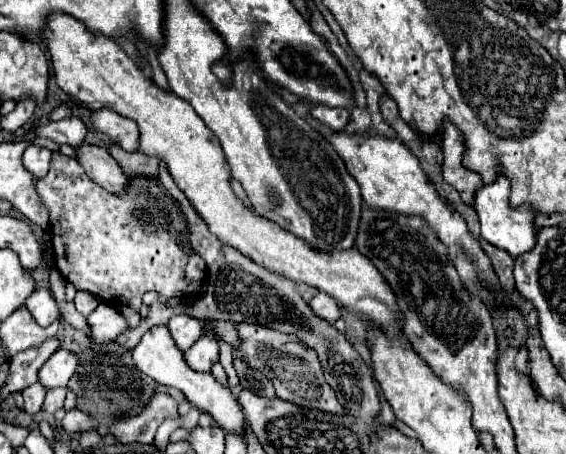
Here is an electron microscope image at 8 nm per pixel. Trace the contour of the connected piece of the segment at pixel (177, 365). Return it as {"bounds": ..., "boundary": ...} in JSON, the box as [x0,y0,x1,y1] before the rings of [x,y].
{"bounds":[133,325,245,435],"boundary":[[[155,325],[141,337],[137,347],[133,349],[133,361],[145,375],[155,379],[157,383],[167,385],[167,387],[175,387],[181,393],[185,393],[185,397],[187,397],[187,401],[191,405],[199,407],[201,411],[207,411],[225,431],[243,435],[243,431],[245,431],[245,417],[243,417],[243,411],[241,411],[237,399],[233,397],[233,393],[229,389],[221,387],[211,373],[197,373],[197,371],[193,371],[185,363],[183,353],[173,343],[173,339],[171,339],[171,335],[169,335],[165,325]]]}

